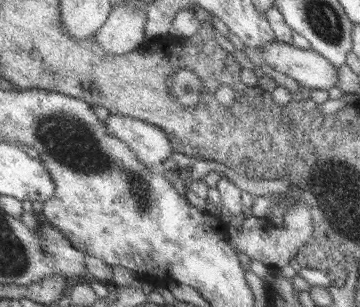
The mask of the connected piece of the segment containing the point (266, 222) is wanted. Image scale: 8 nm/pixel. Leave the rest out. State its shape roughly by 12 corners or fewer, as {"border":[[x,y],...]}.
{"border":[[309,204],[286,208],[282,227],[247,213],[229,223],[237,251],[265,266],[289,264],[311,239]]}

